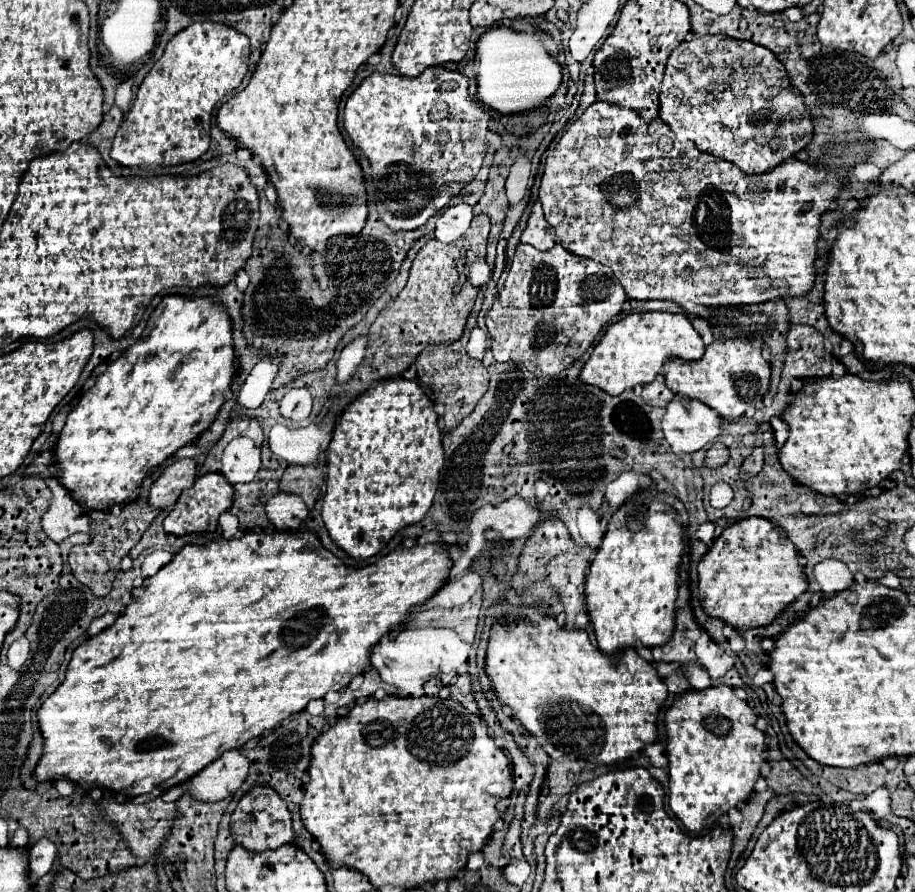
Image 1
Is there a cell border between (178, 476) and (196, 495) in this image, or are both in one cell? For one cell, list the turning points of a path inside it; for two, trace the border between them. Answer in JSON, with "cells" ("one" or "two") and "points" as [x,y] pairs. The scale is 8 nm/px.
{"cells":"two","points":[[169,510],[176,504],[182,491],[194,485],[197,476]]}

